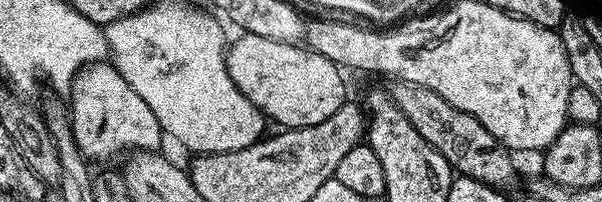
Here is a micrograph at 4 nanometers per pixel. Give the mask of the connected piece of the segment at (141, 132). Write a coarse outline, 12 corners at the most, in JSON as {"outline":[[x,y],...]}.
{"outline":[[113,63],[87,64],[68,89],[87,161],[161,149],[148,103]]}

